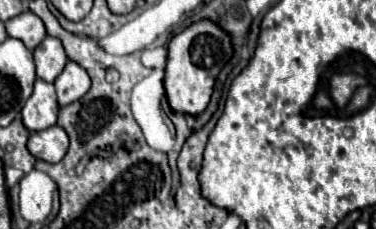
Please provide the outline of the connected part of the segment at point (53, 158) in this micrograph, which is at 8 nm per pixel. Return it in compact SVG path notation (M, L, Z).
M55 124L45 130L33 132L27 142L27 148L35 158L41 158L47 162L59 162L69 148L69 136L61 126Z

